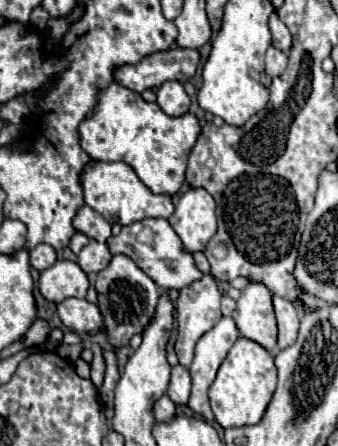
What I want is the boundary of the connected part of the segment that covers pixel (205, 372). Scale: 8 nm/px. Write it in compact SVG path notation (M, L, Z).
M231 316L221 318L209 332L205 332L195 346L195 360L189 368L191 374L191 396L187 406L195 416L213 420L213 412L209 406L207 390L215 380L215 374L227 356L227 350L239 338L239 328Z

